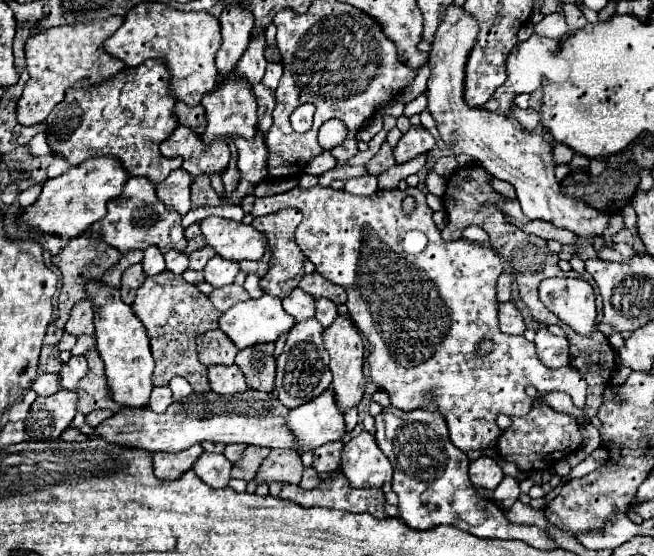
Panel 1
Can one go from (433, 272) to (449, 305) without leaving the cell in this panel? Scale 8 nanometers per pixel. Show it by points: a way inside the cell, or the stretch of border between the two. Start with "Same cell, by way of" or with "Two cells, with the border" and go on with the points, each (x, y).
Same cell, by way of (445, 281)

